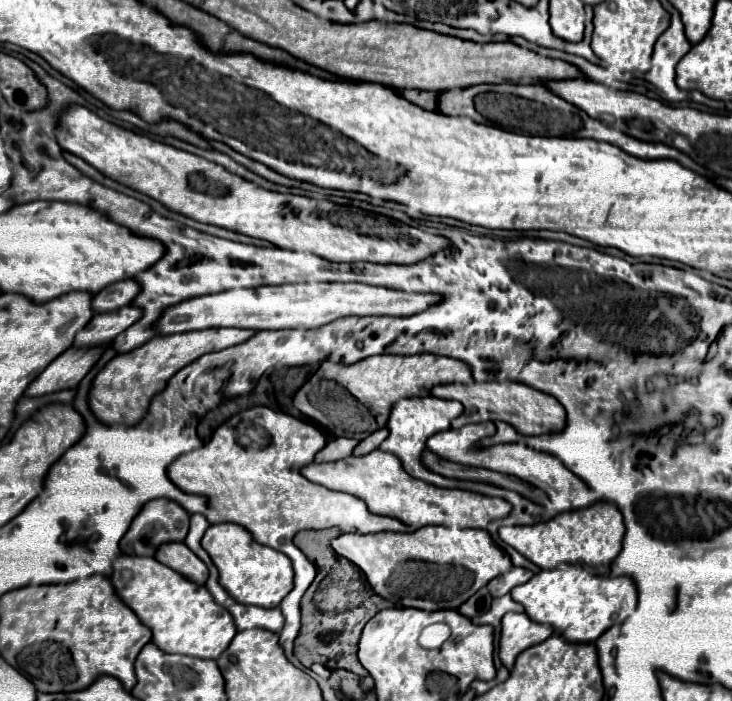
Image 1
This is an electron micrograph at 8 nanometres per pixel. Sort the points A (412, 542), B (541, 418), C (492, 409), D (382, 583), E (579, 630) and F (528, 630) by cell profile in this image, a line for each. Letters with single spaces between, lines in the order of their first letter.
A D
B C
E
F

